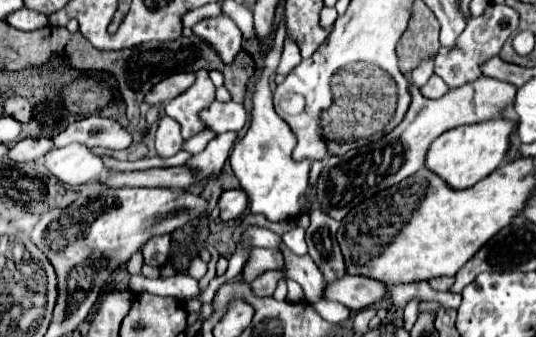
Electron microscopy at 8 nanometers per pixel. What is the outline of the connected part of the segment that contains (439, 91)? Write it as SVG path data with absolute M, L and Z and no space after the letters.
M432 74L430 80L428 80L428 84L422 88L422 94L426 98L442 98L448 90L450 88L446 86L446 82L442 82L442 78L438 78L436 74Z

